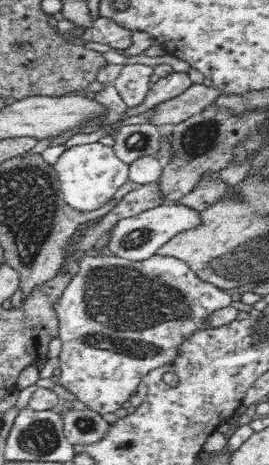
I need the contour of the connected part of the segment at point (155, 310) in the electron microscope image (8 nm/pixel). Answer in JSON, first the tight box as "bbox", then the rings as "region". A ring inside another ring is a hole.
{"bbox":[55,254,232,415],"region":[[[154,254],[150,259],[144,261],[130,261],[118,256],[108,255],[86,255],[78,260],[77,271],[71,275],[70,283],[66,286],[66,289],[61,293],[61,296],[56,300],[55,310],[57,313],[59,328],[58,335],[62,341],[61,352],[59,354],[59,368],[60,373],[59,383],[72,395],[76,395],[76,399],[85,403],[88,408],[100,415],[106,415],[106,413],[114,413],[116,409],[120,409],[126,401],[130,401],[130,397],[137,393],[138,385],[143,381],[143,378],[150,374],[150,371],[155,371],[158,367],[170,363],[176,353],[178,353],[178,347],[190,337],[194,335],[196,331],[200,329],[210,328],[208,319],[212,315],[222,309],[222,307],[228,307],[232,303],[232,297],[230,294],[224,292],[221,287],[216,287],[212,283],[208,283],[200,277],[196,276],[196,272],[192,271],[190,266],[186,265],[186,262],[172,256],[162,256],[160,254]]]}

